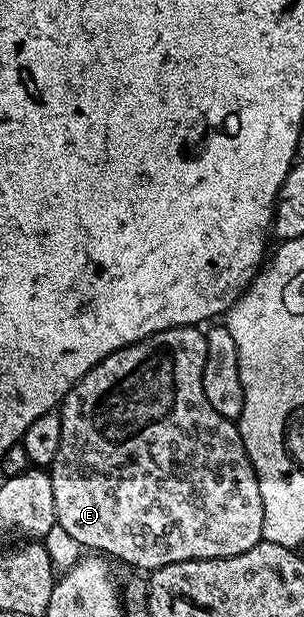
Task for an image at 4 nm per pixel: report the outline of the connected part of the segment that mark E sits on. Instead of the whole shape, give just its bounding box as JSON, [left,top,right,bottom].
[48,326,264,569]

